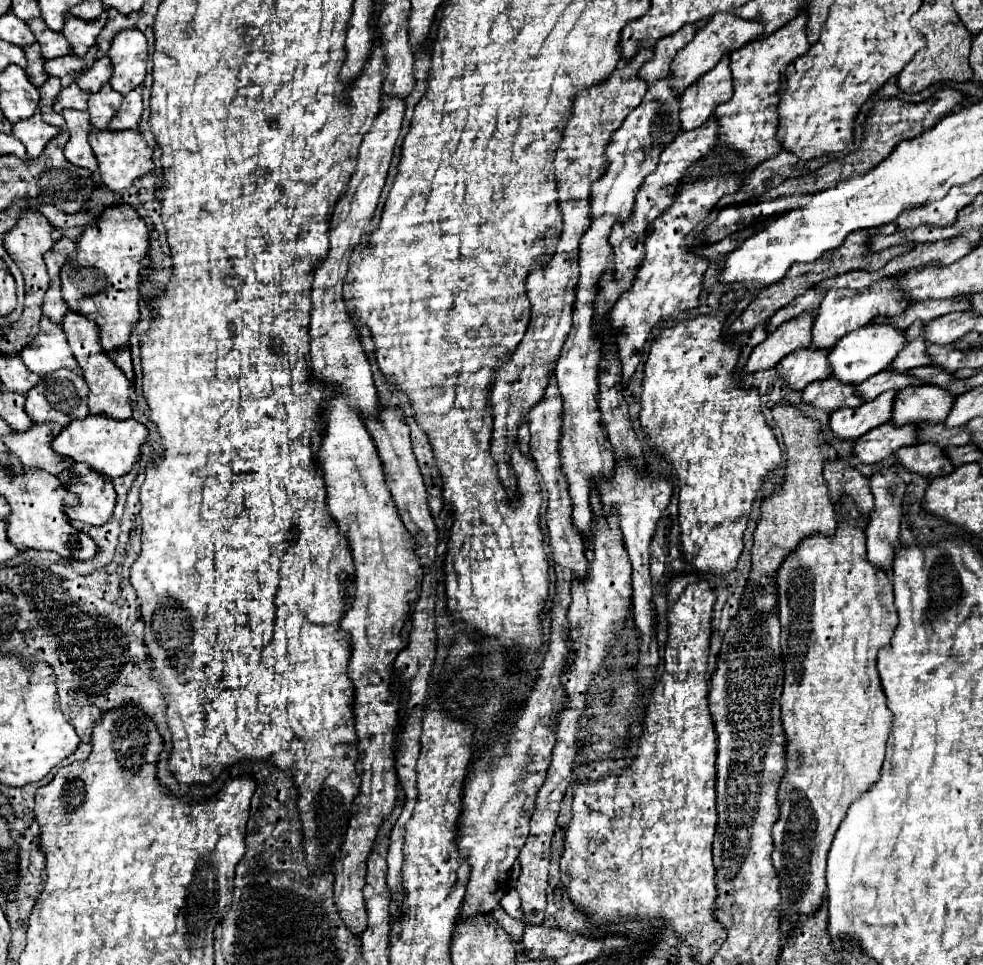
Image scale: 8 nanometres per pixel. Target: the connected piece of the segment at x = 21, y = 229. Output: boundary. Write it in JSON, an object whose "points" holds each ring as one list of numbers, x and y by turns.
{"points":[[26,208,20,212,20,218,16,222,16,226,12,226,12,230,8,230,8,234,4,236,4,248,10,254,10,258,14,260,14,264,22,270,24,274,24,282,26,282,26,292,30,294,26,300,26,306,42,306,44,294,48,290,48,272,46,272,46,264,42,254,46,250,50,250,54,244,52,240,52,226,50,222,44,218,42,212,34,210,34,208]]}

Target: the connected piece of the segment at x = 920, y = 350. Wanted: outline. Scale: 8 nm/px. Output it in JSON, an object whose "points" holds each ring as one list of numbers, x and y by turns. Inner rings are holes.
{"points":[[914,322,910,328,906,328,908,344,892,362,892,368,896,372,908,372,912,368,930,364,930,358,926,354,926,342,924,342,924,338,920,338,920,330,924,330,924,326,926,326,926,322]]}

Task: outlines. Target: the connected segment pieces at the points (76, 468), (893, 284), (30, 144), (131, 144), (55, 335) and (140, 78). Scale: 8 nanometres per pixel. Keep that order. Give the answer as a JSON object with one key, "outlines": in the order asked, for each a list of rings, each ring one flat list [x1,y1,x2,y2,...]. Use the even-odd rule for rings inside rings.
{"outlines":[[[76,462,60,472,58,480,68,492,78,496,78,506,66,508,68,518,90,526,102,526,108,522,116,504,112,480,104,478,104,474,96,474,96,470,84,462]],[[900,276,880,278,880,282,874,282,872,286,864,288,864,290,848,290,848,288,830,290,824,296,824,300,818,308,818,314,816,314,816,322,812,328,812,346,814,348,830,348,848,332,870,324,876,316,902,314,910,306,910,302,908,302,908,298,904,298,904,294,900,294,898,278]],[[36,110,36,114,32,118,26,118,26,120,12,124,12,136,16,136,26,146,28,158,40,156,46,142,52,140,58,132,60,132,60,128,50,126,42,120,40,110]],[[90,128,90,146,98,158,100,164,100,178,102,184,114,192,124,190,126,186,130,186,136,178,144,176,146,172,152,170,152,148,146,144,146,140,140,136,140,132,136,130,96,130]],[[42,316,40,332,32,340,32,344,22,350,22,360,28,366,28,370,38,374,40,378,60,368,74,370,78,366,78,362,74,360,68,348,62,326,56,322,50,322,48,316]],[[136,28,120,30,112,40,112,48,108,50,108,56,114,66,110,86,116,92,128,94,130,90,134,90,144,82,148,44,146,44,146,36,140,30]]]}

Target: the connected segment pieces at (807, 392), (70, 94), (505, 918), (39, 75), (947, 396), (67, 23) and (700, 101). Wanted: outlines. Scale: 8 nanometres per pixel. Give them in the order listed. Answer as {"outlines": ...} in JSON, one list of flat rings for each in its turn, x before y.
{"outlines":[[[826,378,804,388,804,402,828,412,840,410,844,406,856,408,864,404,860,398,856,398,856,394,852,394,852,390,856,390,856,386,844,386,844,382,836,382,836,378]],[[76,84,62,88,62,92,58,94,56,102,54,102,54,110,62,112,66,108,74,108,74,110,86,110,86,100,88,100,88,92,80,90]],[[502,908,492,910,492,916,494,916,494,918,498,920,498,924,512,936,514,944,522,938,522,934,524,934,524,922,520,922,520,920,516,920,516,918,510,918]],[[34,42,34,46,24,46,24,54,28,58,28,66,26,66,28,80,34,86,42,86,48,80,48,76,44,72,44,58,40,56,40,46,36,42]],[[908,386,898,392,892,412,892,422,904,426,908,422,944,422,952,410,954,396,940,386]],[[64,14,64,38,68,40,68,44,72,46,72,52,76,56,86,56,88,48,94,46,96,36,100,34,100,30,106,24,106,16,98,16,94,20,80,20,80,18,72,18,72,14]],[[724,56,720,66,704,74,692,84,680,98,680,128,694,130,702,126,716,110,718,104,732,98,732,74,730,60]]]}

